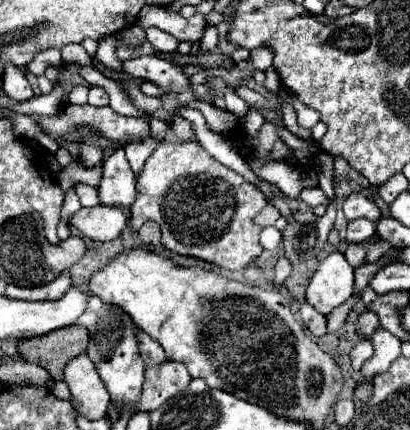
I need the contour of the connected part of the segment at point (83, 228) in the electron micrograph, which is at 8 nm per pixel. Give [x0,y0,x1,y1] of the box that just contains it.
[69,204,127,242]

